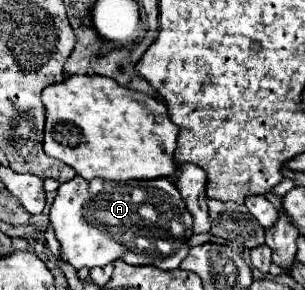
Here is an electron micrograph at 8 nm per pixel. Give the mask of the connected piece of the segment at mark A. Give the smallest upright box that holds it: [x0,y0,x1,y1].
[49,177,193,269]

